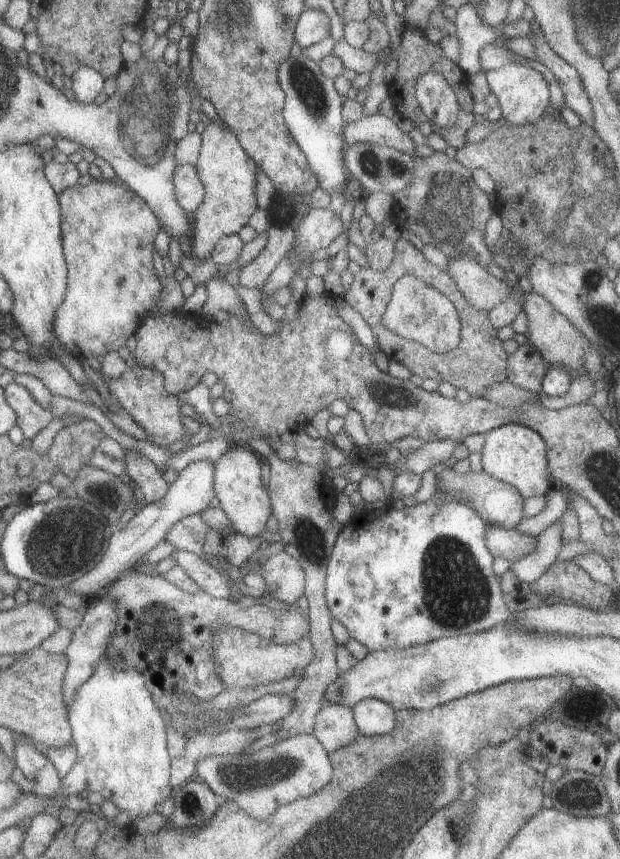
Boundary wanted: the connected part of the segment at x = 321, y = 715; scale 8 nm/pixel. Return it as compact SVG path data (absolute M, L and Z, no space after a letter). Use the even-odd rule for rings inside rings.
M320 700L319 710L315 713L312 735L326 752L335 752L347 746L357 735L350 708L340 704L329 704Z

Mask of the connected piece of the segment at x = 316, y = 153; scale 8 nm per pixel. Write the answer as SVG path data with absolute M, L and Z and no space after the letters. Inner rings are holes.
M301 52L300 54L297 54L297 56L289 56L285 62L282 62L279 65L279 68L277 68L277 82L279 86L282 88L284 92L284 103L282 106L282 117L283 122L285 123L285 128L289 131L289 136L292 136L292 139L295 141L295 144L299 147L299 150L303 152L303 156L305 156L307 161L307 166L309 167L309 170L315 175L315 178L317 179L317 186L321 188L321 190L324 190L327 192L327 194L331 194L331 192L342 192L345 196L347 196L344 191L347 191L346 183L349 179L349 174L346 172L346 169L343 166L343 151L345 148L347 148L347 143L345 140L343 140L343 122L342 118L340 116L340 110L343 104L343 98L341 98L341 94L335 89L335 80L327 78L317 66L317 63L313 60L310 60Z

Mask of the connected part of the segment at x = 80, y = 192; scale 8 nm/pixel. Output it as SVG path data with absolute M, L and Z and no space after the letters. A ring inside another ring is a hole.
M91 178L88 184L73 185L58 195L61 215L61 246L66 264L63 302L55 310L53 335L58 348L73 357L96 358L117 351L139 328L161 292L162 285L153 268L153 239L161 225L151 209L118 180Z

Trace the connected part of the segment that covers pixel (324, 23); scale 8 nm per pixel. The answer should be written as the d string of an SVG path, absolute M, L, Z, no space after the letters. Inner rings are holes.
M304 8L294 26L294 40L302 50L328 36L328 18L316 8Z

